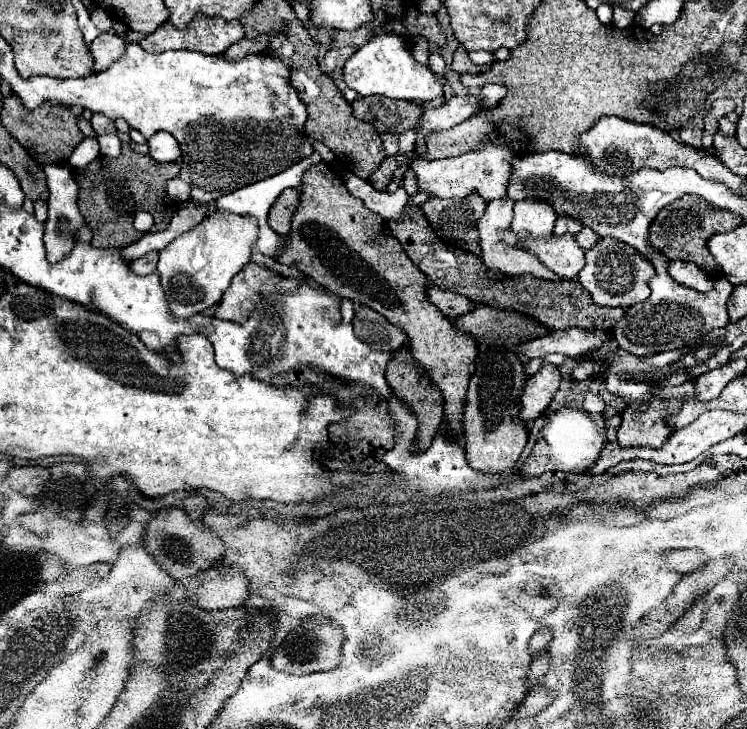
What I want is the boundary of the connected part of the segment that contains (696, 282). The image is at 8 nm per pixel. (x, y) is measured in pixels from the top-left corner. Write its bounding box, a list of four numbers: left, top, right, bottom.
[668,261,714,293]

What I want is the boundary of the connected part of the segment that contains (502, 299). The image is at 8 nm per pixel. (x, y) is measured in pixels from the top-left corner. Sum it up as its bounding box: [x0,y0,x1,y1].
[390,207,624,331]

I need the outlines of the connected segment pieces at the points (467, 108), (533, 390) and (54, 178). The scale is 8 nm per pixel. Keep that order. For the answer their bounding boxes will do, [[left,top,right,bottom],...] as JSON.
[[420,97,482,131],[518,365,560,423],[44,165,84,265]]

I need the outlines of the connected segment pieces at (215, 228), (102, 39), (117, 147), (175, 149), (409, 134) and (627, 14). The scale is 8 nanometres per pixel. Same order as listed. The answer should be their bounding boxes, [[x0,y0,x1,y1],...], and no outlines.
[[158,211,258,319],[90,31,124,71],[98,134,121,158],[148,133,180,161],[400,129,416,155],[612,5,634,29]]

